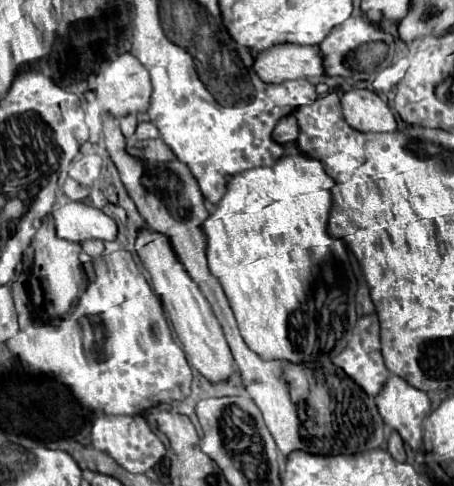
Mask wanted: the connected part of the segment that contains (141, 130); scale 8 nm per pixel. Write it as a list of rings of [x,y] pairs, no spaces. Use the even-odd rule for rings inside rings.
[[[143,121],[135,129],[135,137],[137,139],[157,139],[159,137],[159,131],[155,129],[155,125],[151,121]]]

